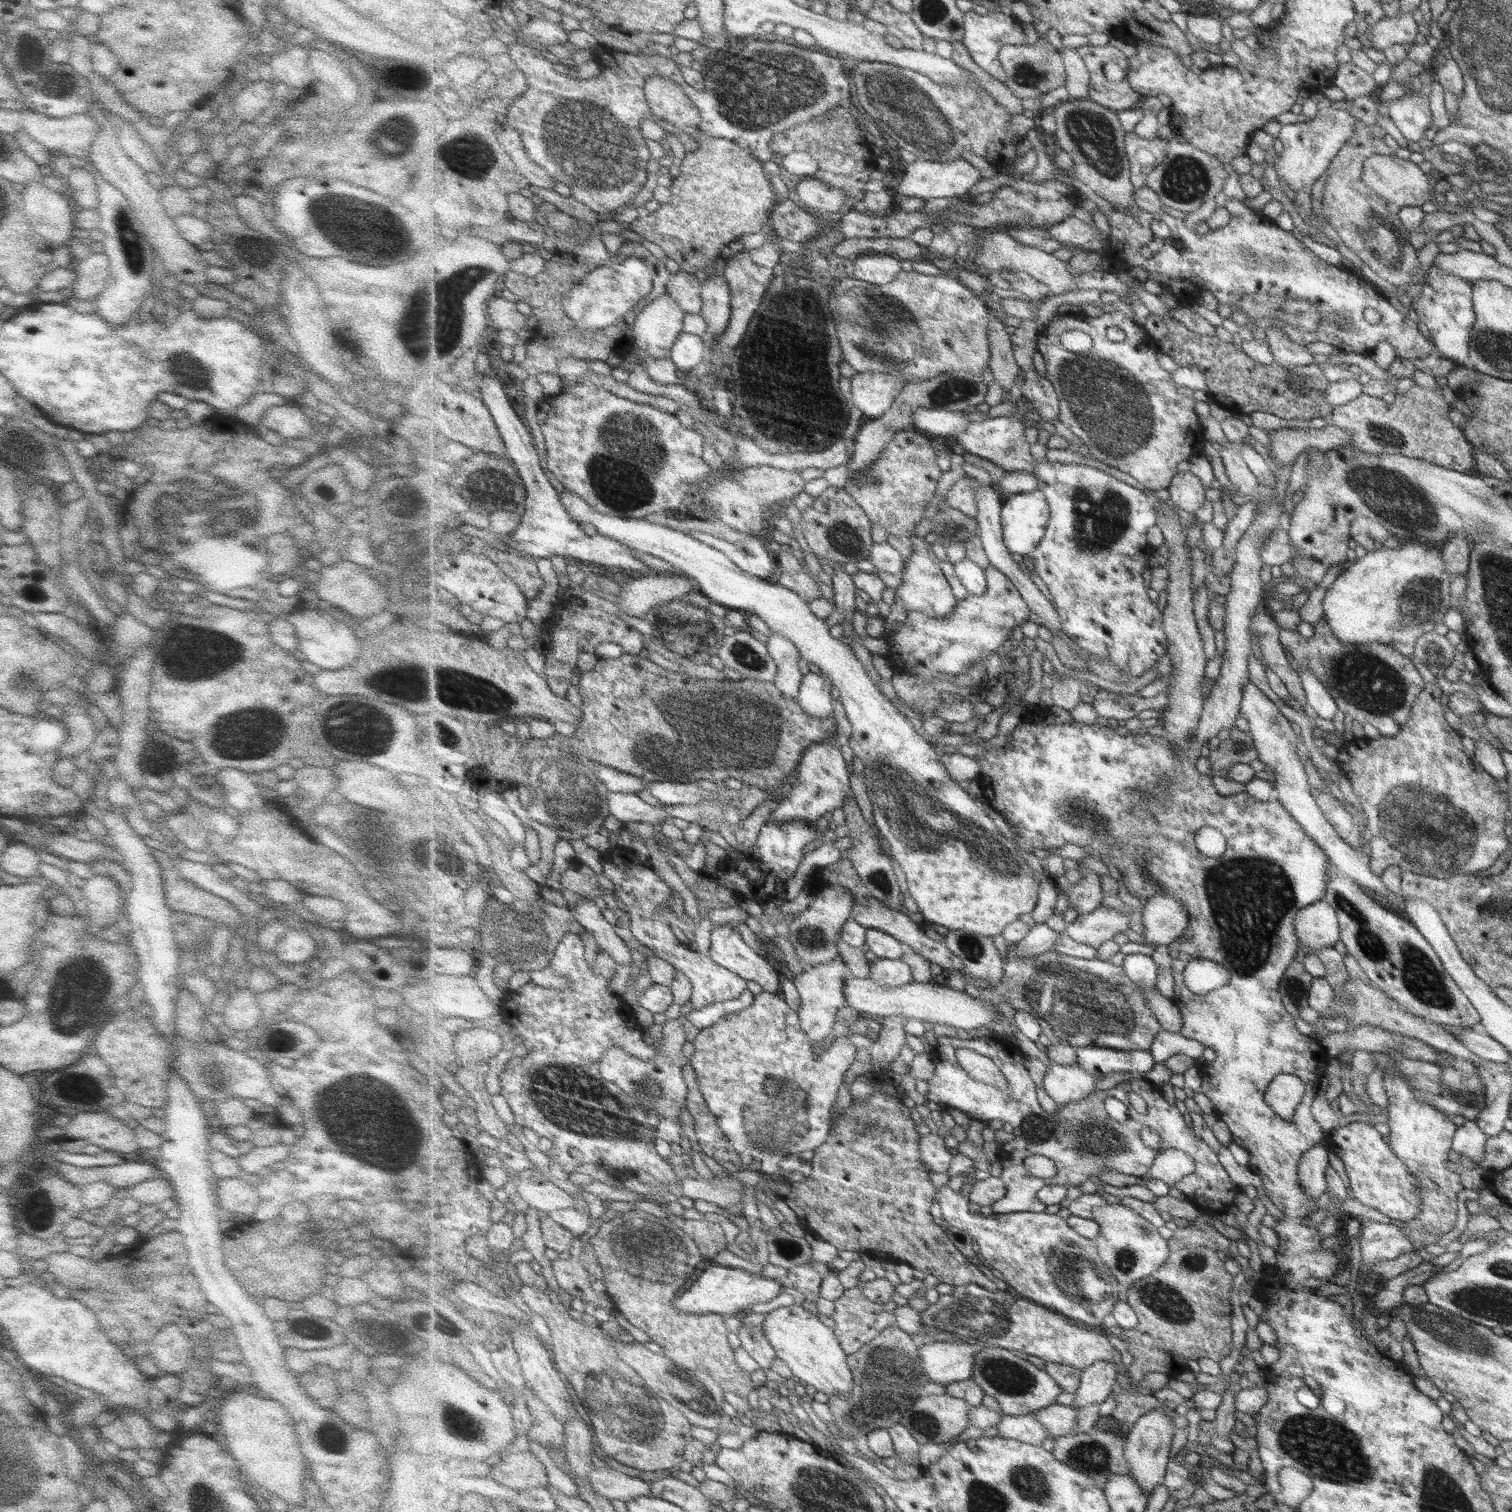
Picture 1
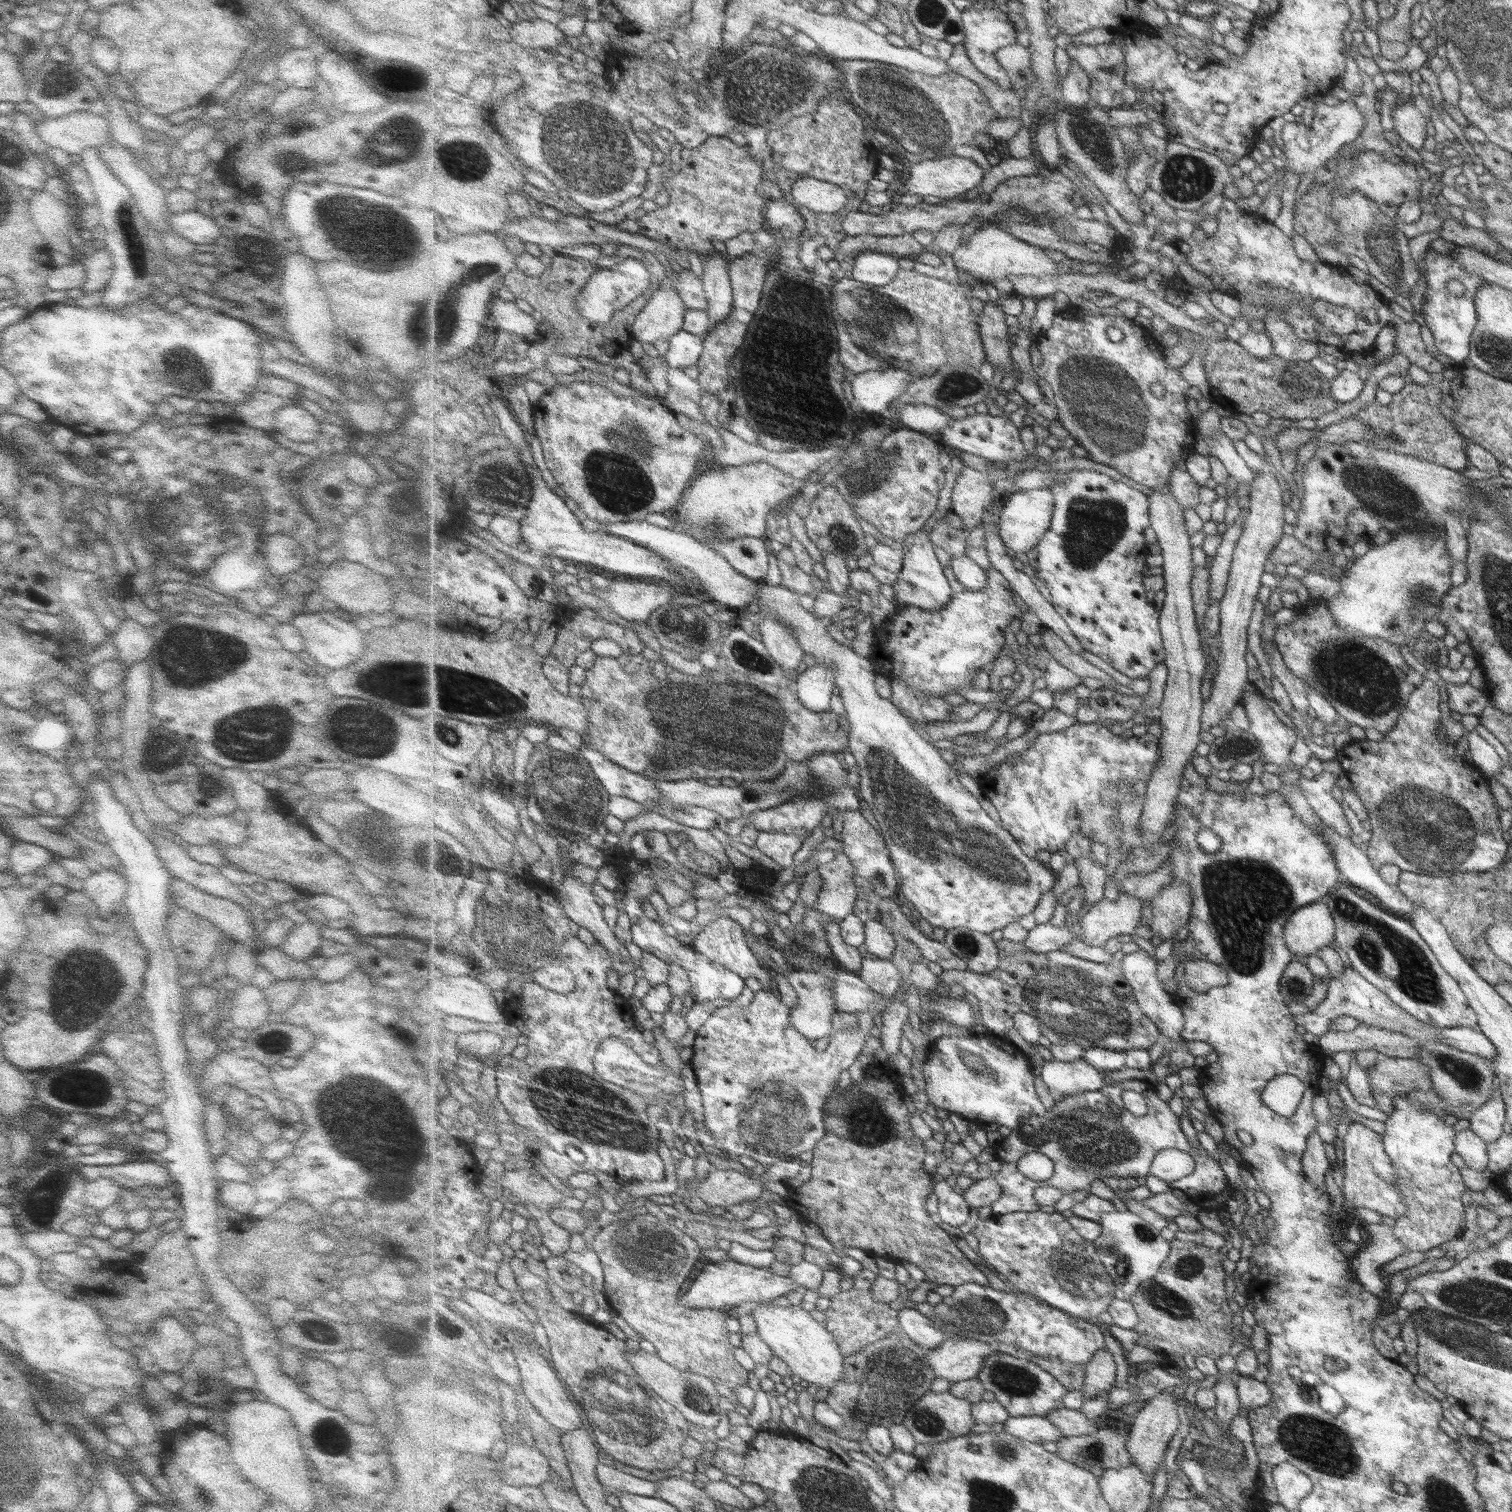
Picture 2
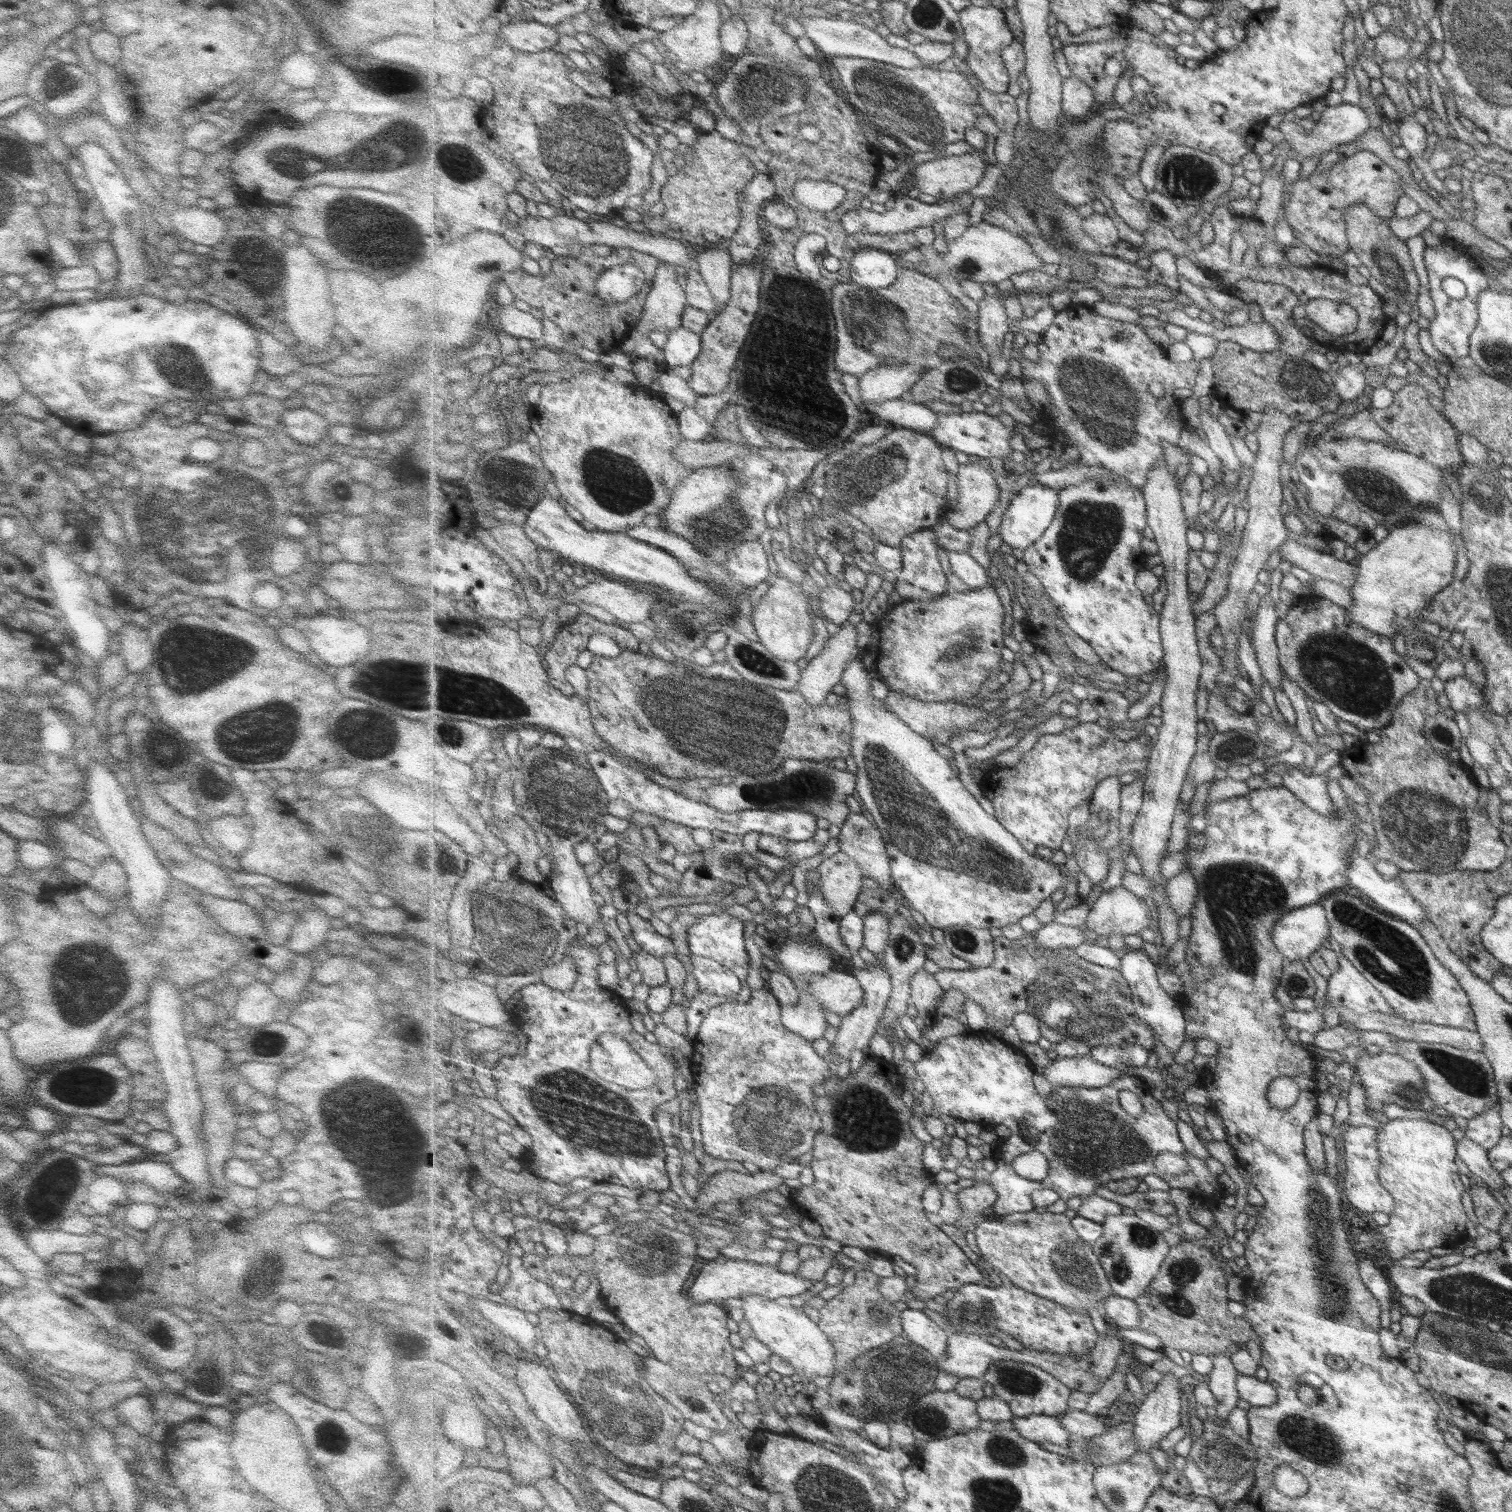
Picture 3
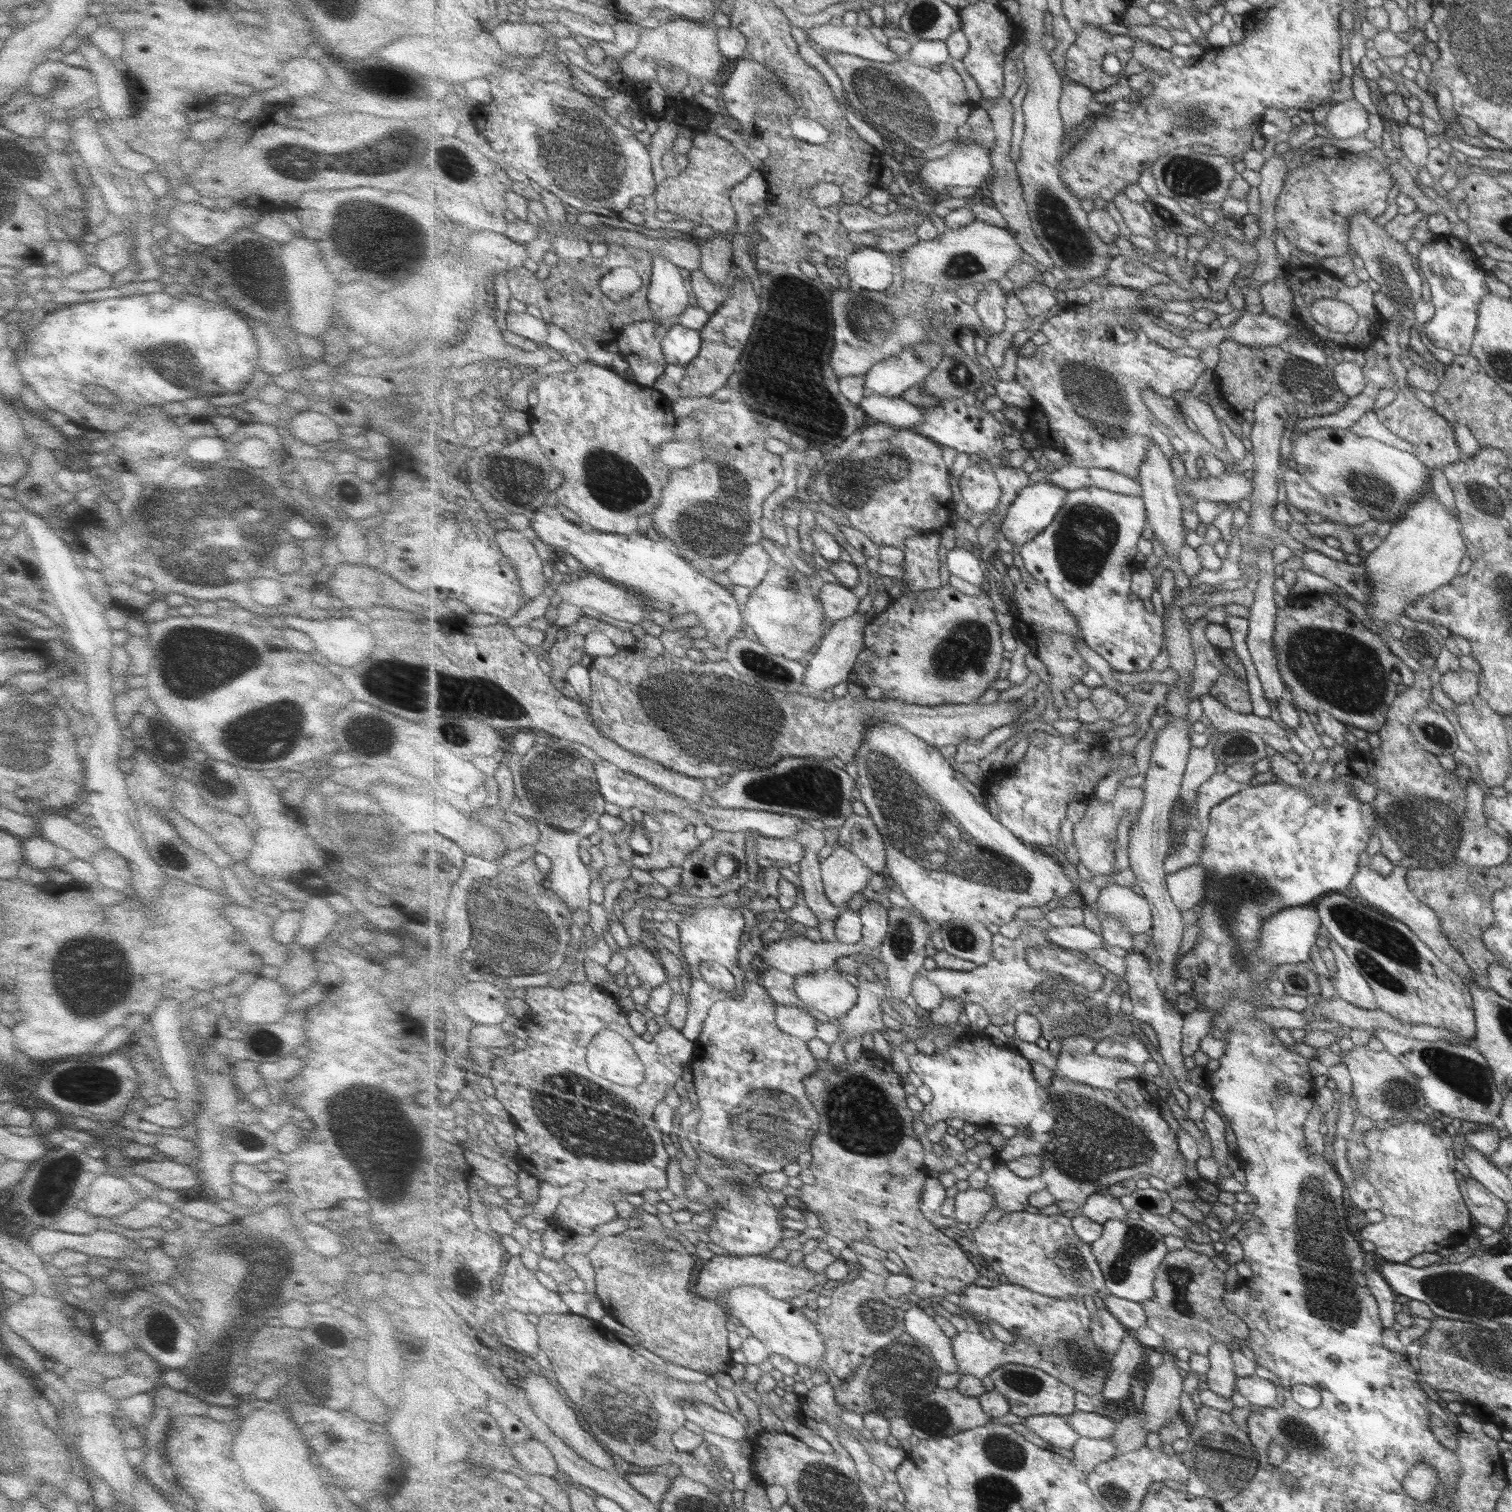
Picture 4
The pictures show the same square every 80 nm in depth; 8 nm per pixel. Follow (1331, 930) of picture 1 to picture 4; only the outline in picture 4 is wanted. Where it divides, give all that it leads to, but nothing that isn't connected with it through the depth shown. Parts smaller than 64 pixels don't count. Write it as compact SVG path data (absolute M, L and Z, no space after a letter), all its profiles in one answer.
M1286 908L1268 918L1259 935L1260 959L1278 967L1282 964L1309 963L1313 946L1317 947L1317 938L1321 937L1321 917L1316 908Z

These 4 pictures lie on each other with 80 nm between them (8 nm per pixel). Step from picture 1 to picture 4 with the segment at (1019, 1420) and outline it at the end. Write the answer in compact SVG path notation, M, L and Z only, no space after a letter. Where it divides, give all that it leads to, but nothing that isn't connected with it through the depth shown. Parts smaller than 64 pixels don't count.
M1059 1414L1039 1415L1026 1419L1029 1431L1057 1448L1069 1449L1075 1446L1079 1433L1071 1427L1069 1419Z

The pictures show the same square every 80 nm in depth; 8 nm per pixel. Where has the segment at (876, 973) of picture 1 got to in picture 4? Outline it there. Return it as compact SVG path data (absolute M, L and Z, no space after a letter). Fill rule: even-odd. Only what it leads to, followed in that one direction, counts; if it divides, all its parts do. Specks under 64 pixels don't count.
M859 976L857 989L859 990L859 997L856 1000L856 1005L853 1006L845 1017L837 1019L846 1038L841 1043L844 1043L846 1040L853 1040L854 1038L861 1041L867 1032L881 1032L885 1028L883 1025L883 1000L886 1000L886 986L883 986L883 982L877 978L875 981L870 982L864 977ZM756 980L746 981L745 984L745 992L741 996L732 994L713 1004L695 1042L689 1067L701 1115L694 1129L700 1137L700 1149L710 1154L711 1158L746 1163L753 1172L761 1175L785 1170L788 1164L797 1163L801 1154L809 1154L813 1150L821 1115L808 1097L805 1082L818 1072L819 1066L807 1048L807 1042L777 1026L777 1002L765 987L757 984Z

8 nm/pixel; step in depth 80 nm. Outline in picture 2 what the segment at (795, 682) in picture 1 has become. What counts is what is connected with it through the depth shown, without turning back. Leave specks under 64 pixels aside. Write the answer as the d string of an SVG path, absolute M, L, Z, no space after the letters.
M761 616L758 629L771 657L787 673L797 675L797 668L803 662L806 653L790 628L772 618Z

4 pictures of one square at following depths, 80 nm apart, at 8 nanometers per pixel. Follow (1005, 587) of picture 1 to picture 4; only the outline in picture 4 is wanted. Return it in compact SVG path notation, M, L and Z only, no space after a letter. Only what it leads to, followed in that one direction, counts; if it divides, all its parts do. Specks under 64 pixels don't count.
M950 584L939 590L922 590L922 592L908 592L908 590L897 588L885 610L875 615L865 627L864 650L859 654L859 659L857 659L852 673L857 674L861 687L866 689L876 686L883 690L883 698L887 700L900 700L907 702L907 704L917 704L917 706L971 705L977 703L985 690L991 688L993 682L998 679L1001 662L1003 662L1003 658L1005 659L1005 656L1003 656L1005 648L1003 648L1003 642L1001 642L1001 626L997 624L997 616L995 616L993 608L995 608L995 604L993 604L991 596L985 592L985 589L978 595L966 595Z

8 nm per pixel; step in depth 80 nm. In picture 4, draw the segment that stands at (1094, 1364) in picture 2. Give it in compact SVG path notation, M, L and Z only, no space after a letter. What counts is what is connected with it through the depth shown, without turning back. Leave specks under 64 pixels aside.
M1106 1307L1092 1314L1092 1339L1109 1359L1121 1348L1128 1328L1121 1324Z

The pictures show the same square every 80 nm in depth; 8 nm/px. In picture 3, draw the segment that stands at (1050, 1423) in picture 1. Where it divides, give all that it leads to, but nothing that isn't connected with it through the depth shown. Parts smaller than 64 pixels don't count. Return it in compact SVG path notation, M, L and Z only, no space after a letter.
M1070 1409L1067 1413L1060 1414L1059 1417L1065 1430L1069 1431L1069 1435L1072 1436L1071 1441L1095 1439L1103 1436L1111 1428L1103 1420L1099 1420L1086 1410Z

